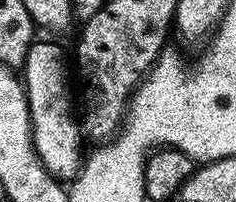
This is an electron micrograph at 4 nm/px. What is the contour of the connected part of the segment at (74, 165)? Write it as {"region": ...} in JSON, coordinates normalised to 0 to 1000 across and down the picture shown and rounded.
{"region":[[[148,198],[110,233],[114,272],[97,287],[97,366],[89,421],[114,470],[114,550],[131,564],[131,718],[148,733],[148,767],[182,812],[182,837],[237,886],[301,891],[339,856],[343,762],[335,782],[335,683],[343,624],[301,569],[301,465],[284,450],[284,327],[267,312],[267,248],[233,208],[165,208]]]}

